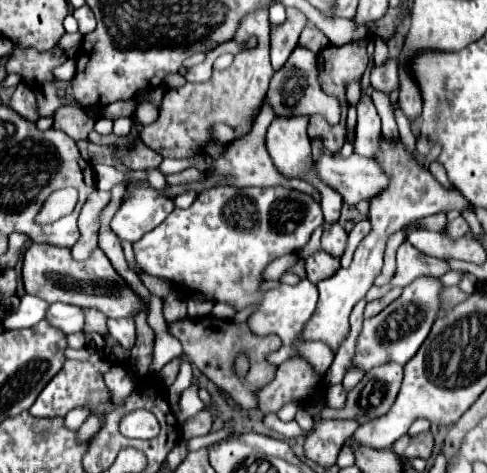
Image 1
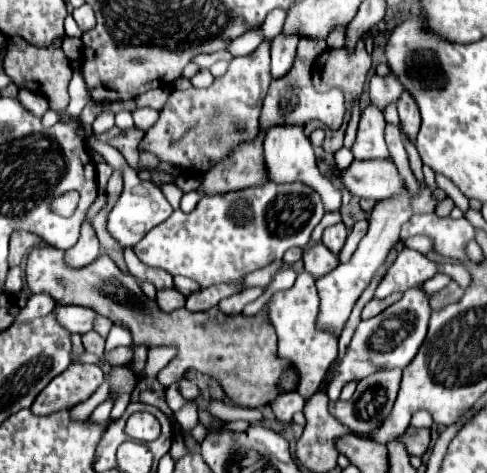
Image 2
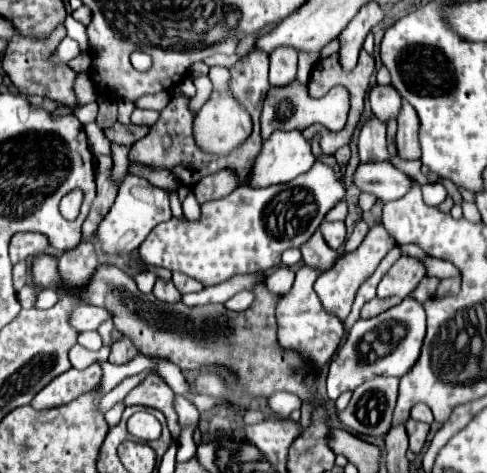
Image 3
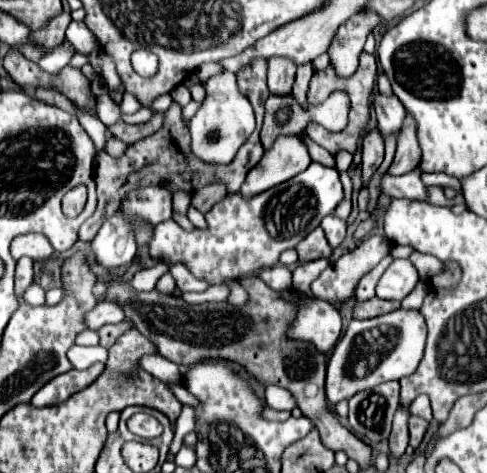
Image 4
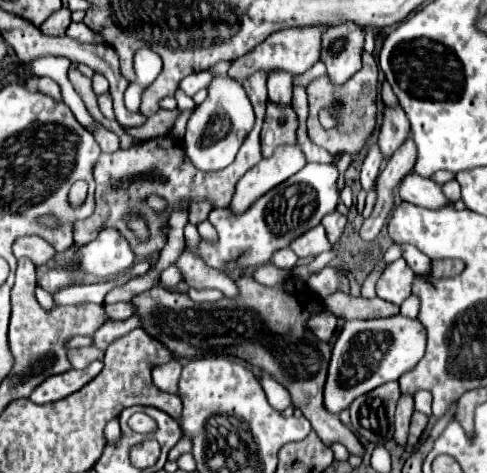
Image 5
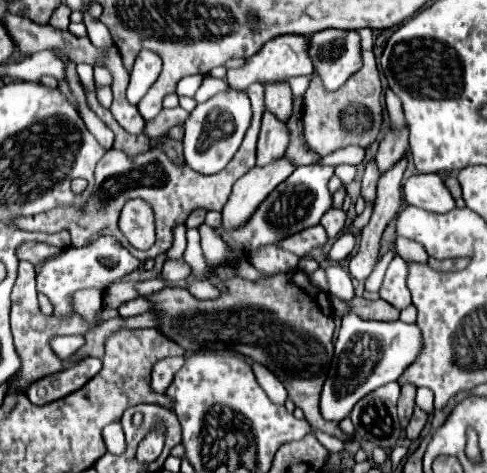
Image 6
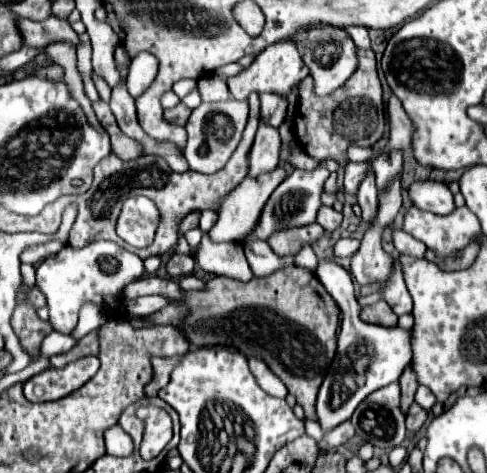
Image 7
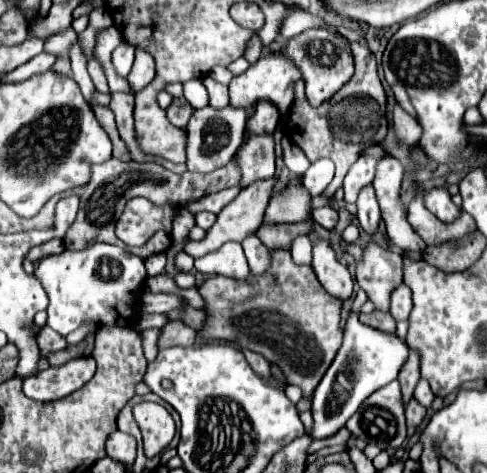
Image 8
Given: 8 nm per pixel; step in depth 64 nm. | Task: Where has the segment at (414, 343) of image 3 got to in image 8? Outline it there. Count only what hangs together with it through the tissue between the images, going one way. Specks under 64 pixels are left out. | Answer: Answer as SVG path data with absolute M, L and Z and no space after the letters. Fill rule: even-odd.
M318 236L312 244L312 268L316 270L316 276L320 284L326 288L328 294L340 296L342 300L352 296L352 276L344 264L336 258L336 252L332 248L332 242L328 238ZM350 314L344 326L344 342L340 352L336 354L332 366L326 370L312 398L312 428L306 432L312 440L322 440L334 436L348 418L362 406L362 402L376 392L378 388L392 382L402 364L408 358L408 346L396 334L374 332L374 328L366 328L358 322L356 314Z

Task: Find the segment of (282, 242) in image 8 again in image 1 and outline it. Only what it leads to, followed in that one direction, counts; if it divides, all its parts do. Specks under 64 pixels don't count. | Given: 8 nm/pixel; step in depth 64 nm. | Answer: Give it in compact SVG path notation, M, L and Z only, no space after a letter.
M318 250L310 258L306 258L306 276L312 284L318 284L320 280L332 276L338 268L340 268L340 260L324 250Z

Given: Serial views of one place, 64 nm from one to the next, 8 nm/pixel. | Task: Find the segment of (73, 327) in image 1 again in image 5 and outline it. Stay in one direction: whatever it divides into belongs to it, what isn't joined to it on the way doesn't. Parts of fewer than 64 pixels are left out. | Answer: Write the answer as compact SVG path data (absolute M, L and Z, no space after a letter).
M118 302L118 304L104 304L108 318L112 320L126 320L136 312L136 306L130 302Z

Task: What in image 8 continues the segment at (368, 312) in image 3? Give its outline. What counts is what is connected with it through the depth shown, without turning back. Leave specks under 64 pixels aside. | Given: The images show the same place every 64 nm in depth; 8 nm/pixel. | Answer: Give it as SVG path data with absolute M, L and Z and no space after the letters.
M376 310L372 314L360 314L360 322L370 326L370 328L382 330L386 334L396 332L396 322L390 318L390 314L382 314L382 312L376 312Z

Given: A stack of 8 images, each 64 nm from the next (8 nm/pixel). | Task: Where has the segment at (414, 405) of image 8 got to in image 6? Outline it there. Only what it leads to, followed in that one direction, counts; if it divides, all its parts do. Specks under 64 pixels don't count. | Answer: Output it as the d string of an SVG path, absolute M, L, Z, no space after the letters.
M416 406L416 408L414 408L412 418L410 418L408 426L406 426L406 436L408 436L408 438L412 438L412 440L416 440L416 438L420 436L420 432L422 432L422 428L424 428L426 420L428 420L428 414Z

